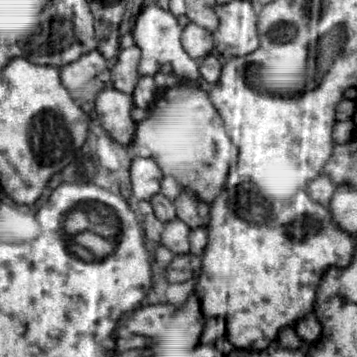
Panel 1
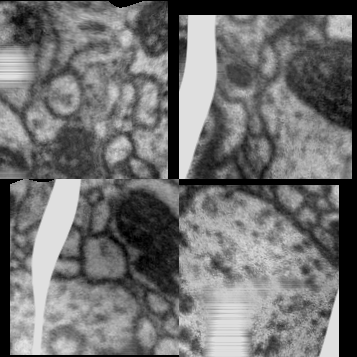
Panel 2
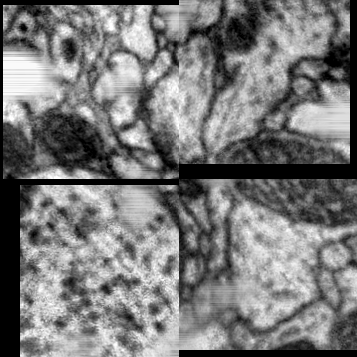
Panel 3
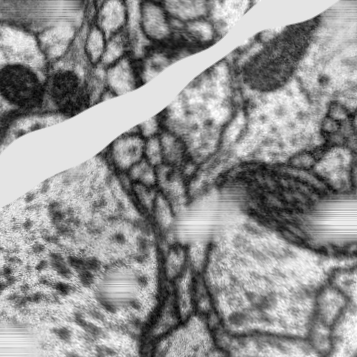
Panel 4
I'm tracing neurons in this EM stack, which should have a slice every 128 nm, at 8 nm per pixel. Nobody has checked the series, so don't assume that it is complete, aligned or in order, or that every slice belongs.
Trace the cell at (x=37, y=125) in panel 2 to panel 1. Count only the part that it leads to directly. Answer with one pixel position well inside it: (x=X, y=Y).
(x=94, y=64)

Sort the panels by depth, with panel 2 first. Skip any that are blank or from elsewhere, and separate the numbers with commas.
2, 3, 4, 1

